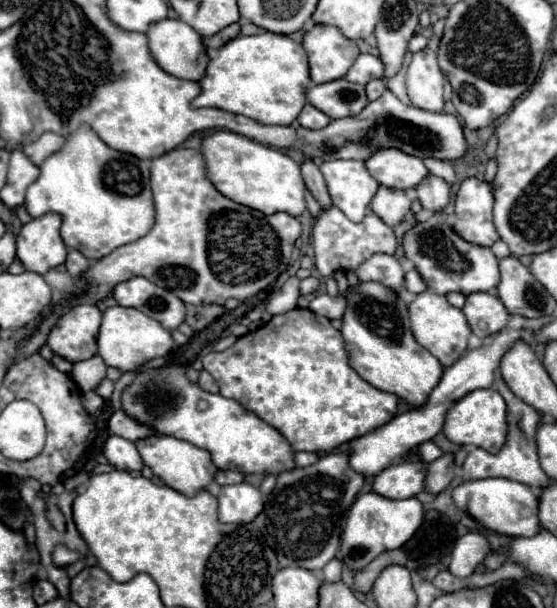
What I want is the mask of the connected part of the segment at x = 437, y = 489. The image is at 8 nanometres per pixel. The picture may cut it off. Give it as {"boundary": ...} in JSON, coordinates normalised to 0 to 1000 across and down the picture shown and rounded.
{"boundary":[[[806,745],[770,762],[763,781],[763,808],[774,814],[788,814],[810,794],[813,778],[817,778],[817,762],[813,762],[813,748]]]}

